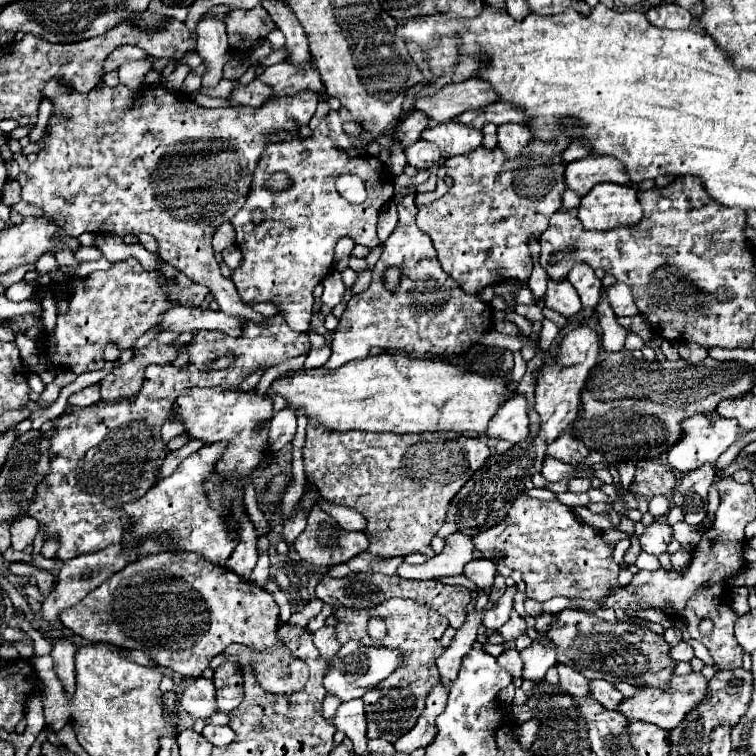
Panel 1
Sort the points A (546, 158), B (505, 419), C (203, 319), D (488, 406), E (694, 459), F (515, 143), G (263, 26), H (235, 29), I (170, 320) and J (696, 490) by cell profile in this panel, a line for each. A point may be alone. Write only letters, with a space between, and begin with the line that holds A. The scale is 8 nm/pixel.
A
B
C I
D
E
F
G H
J

